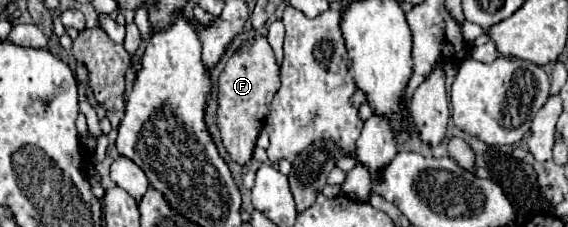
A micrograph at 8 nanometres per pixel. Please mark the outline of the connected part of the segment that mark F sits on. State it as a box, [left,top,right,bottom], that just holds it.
[217,35,279,165]

